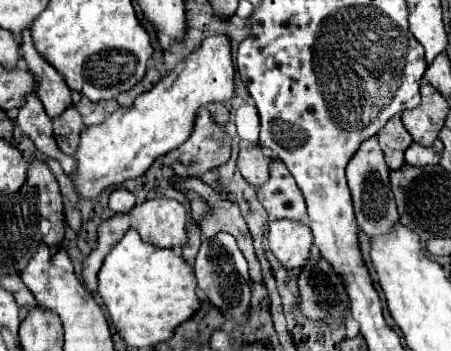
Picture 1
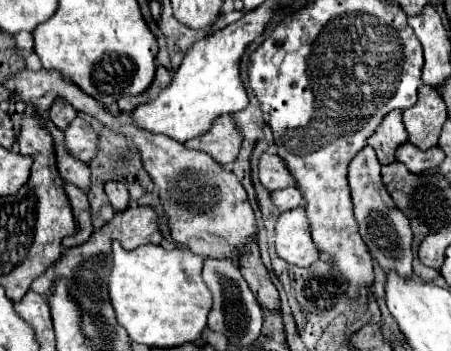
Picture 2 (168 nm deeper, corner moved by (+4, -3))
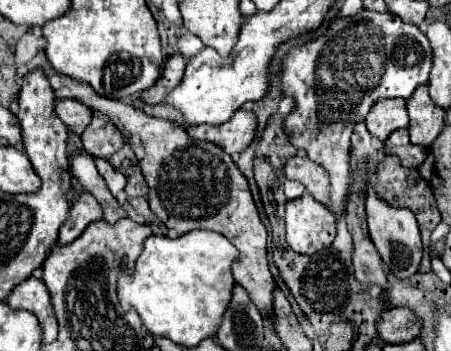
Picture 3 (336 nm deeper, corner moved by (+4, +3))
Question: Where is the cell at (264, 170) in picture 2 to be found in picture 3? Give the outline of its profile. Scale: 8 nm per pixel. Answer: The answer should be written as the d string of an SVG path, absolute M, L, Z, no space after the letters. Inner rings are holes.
M298 155L286 163L286 177L300 181L306 187L306 191L322 205L330 203L330 181L322 165L316 165L308 157Z

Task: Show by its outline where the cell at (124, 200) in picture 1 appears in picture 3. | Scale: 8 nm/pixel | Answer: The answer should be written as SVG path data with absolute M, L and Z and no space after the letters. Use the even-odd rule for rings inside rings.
M94 157L94 163L96 163L100 175L106 179L108 189L112 191L112 195L118 195L118 193L124 189L124 185L126 185L124 175L122 175L118 169L114 169L114 167L112 167L106 159L102 159L102 157Z

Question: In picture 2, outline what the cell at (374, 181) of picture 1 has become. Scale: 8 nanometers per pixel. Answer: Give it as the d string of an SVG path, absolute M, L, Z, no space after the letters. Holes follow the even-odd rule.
M366 145L350 163L348 171L348 185L354 203L354 217L360 227L362 241L368 245L370 255L380 263L384 271L396 269L400 275L412 275L412 235L410 235L410 221L402 211L394 205L392 197L388 195L382 177L380 177L380 163L376 153L370 145Z

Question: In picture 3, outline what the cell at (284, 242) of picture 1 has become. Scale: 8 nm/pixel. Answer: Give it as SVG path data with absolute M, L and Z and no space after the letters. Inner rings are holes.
M310 193L288 201L286 205L286 241L302 255L312 255L336 237L336 217L324 205L318 205Z

